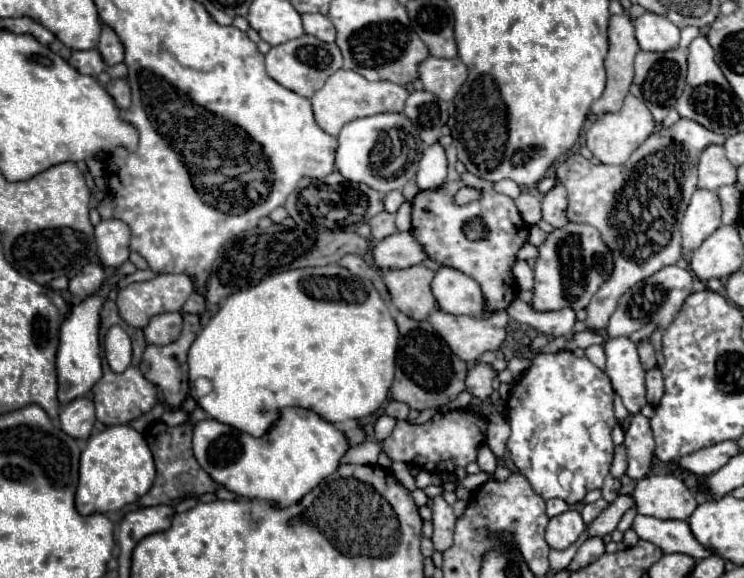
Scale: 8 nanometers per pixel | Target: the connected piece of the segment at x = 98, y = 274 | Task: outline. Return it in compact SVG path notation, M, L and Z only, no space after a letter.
M88 264L84 266L84 270L80 274L76 274L72 280L70 280L70 294L72 296L80 296L80 298L86 298L86 296L92 296L100 286L104 284L104 270L100 264Z

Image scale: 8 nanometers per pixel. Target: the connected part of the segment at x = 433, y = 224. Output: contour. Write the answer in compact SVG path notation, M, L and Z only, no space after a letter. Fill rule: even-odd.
M450 136L440 138L440 144L444 146L446 156L448 156L448 180L444 186L436 188L436 190L422 190L416 194L416 198L412 202L412 234L418 240L418 244L422 244L428 258L432 258L434 262L438 262L442 266L450 266L450 268L464 272L466 276L474 278L482 286L488 312L506 310L508 304L518 296L518 286L516 286L510 270L516 260L516 252L528 240L528 224L520 218L520 212L516 210L512 198L492 190L492 182L484 182L484 186L478 186L476 184L478 178L474 178L470 172L458 174L454 170L456 146ZM464 186L476 188L480 192L480 198L476 200L476 204L456 206L452 202L454 192L458 192ZM470 218L484 220L484 224L488 226L488 238L472 242L464 236L462 226Z

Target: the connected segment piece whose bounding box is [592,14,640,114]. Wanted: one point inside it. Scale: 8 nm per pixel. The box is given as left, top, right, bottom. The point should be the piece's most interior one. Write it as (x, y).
(619, 62)

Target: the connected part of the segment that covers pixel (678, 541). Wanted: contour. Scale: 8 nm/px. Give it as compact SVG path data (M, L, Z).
M636 514L632 522L632 530L638 534L640 540L656 544L664 554L680 552L696 560L702 560L712 554L710 548L702 546L694 538L690 526L684 520L658 520L654 516Z

